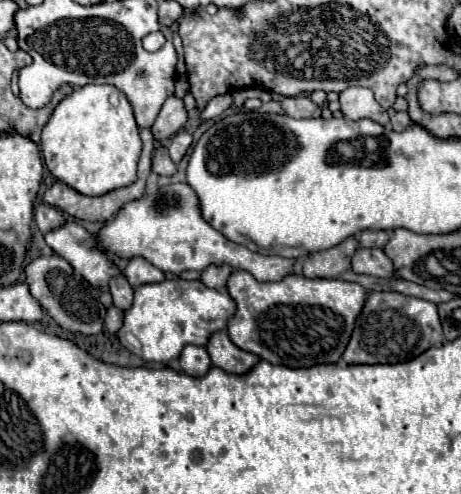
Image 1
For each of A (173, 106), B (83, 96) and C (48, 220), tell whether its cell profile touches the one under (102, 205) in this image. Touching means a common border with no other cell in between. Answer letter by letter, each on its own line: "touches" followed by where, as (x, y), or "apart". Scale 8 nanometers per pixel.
A: touches (152, 135)
B: touches (115, 188)
C: touches (56, 208)

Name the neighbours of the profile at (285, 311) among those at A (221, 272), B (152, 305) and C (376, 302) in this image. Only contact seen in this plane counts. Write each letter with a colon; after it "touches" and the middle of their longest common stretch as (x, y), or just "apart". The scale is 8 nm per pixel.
A: touches (228, 279)
B: touches (235, 307)
C: touches (354, 327)

